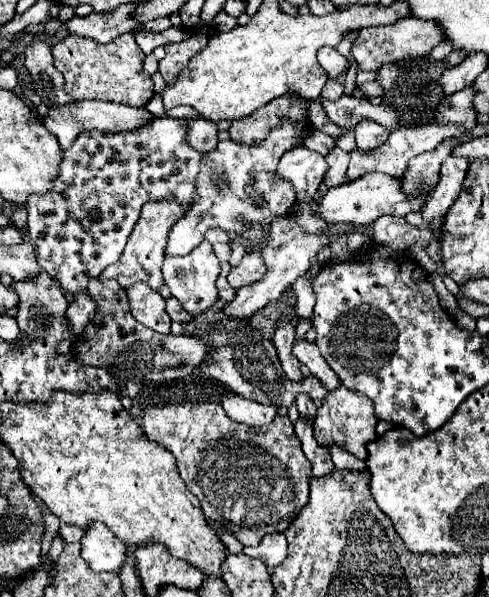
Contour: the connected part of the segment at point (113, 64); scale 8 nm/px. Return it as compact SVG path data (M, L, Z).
M121 34L109 44L97 44L79 36L67 36L53 48L53 66L63 74L63 90L73 100L107 100L143 108L153 98L153 80L141 72L145 54L133 34Z

